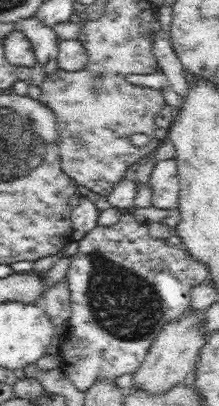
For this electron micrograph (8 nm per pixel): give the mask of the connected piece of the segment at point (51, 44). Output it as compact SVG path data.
M35 16L20 19L19 22L33 46L37 64L45 67L51 60L57 59L59 39L52 26L43 25Z

